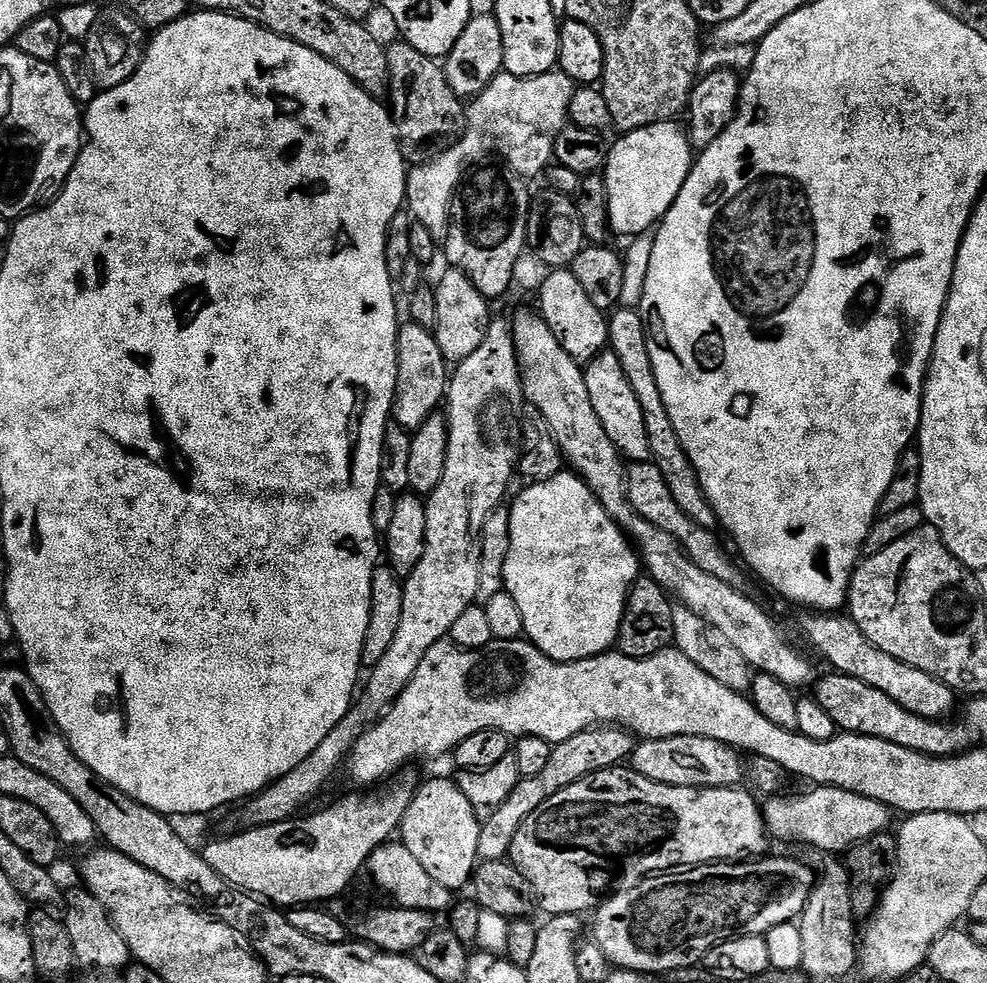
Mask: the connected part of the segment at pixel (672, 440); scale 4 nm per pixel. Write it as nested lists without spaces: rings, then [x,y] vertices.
[[[617,307],[608,316],[608,348],[618,354],[618,362],[622,362],[622,370],[642,406],[642,418],[646,418],[646,438],[650,442],[651,463],[656,464],[658,470],[662,470],[662,478],[666,486],[670,486],[674,502],[678,502],[678,506],[682,506],[682,510],[686,510],[686,514],[690,514],[690,518],[694,518],[698,526],[715,529],[718,524],[716,512],[702,490],[698,474],[674,430],[674,422],[670,422],[666,402],[662,402],[662,390],[658,390],[658,378],[654,378],[654,366],[650,362],[644,320],[635,307],[624,307]]]

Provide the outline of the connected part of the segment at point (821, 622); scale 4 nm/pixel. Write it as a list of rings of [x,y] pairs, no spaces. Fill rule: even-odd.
[[[847,615],[805,616],[808,617],[804,620],[804,636],[812,643],[813,650],[829,664],[829,669],[838,671],[843,676],[858,678],[858,682],[866,682],[866,686],[874,686],[874,690],[882,690],[882,694],[894,698],[894,702],[898,702],[902,710],[910,710],[910,714],[918,714],[927,720],[938,721],[953,715],[958,696],[950,686],[946,686],[938,678],[914,666],[906,666],[906,662],[898,662],[898,658],[890,658],[886,650],[878,650],[878,646],[871,644],[866,634],[862,634],[862,630],[858,630],[856,623]],[[952,707],[954,707],[953,712]]]

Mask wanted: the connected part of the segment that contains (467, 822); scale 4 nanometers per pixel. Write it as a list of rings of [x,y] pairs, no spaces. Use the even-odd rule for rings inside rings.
[[[455,779],[428,780],[417,787],[416,796],[410,802],[400,824],[398,836],[406,850],[410,850],[414,858],[418,858],[418,863],[426,869],[426,874],[430,874],[430,878],[434,878],[438,886],[448,888],[456,894],[459,893],[459,888],[469,887],[472,873],[478,867],[481,823]]]

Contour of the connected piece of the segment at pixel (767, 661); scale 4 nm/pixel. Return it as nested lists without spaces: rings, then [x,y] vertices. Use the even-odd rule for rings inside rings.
[[[532,311],[522,313],[517,320],[513,319],[511,326],[520,380],[524,383],[525,401],[529,405],[533,404],[540,411],[541,418],[548,423],[548,432],[571,471],[583,478],[598,502],[602,502],[610,518],[634,541],[647,575],[657,580],[664,591],[677,601],[680,599],[679,603],[683,607],[705,620],[709,628],[717,628],[726,642],[730,642],[730,646],[734,646],[734,650],[746,658],[749,668],[770,674],[794,690],[800,690],[803,684],[811,685],[814,680],[811,662],[794,645],[788,644],[775,622],[750,597],[744,596],[748,594],[739,588],[726,586],[726,582],[718,582],[718,578],[698,570],[682,546],[678,546],[676,539],[643,520],[632,509],[628,501],[625,461],[614,442],[610,442],[606,430],[602,430],[598,414],[594,414],[590,394],[586,394],[584,368],[574,358],[570,358],[562,346],[558,346],[558,338],[554,338],[547,322]]]

